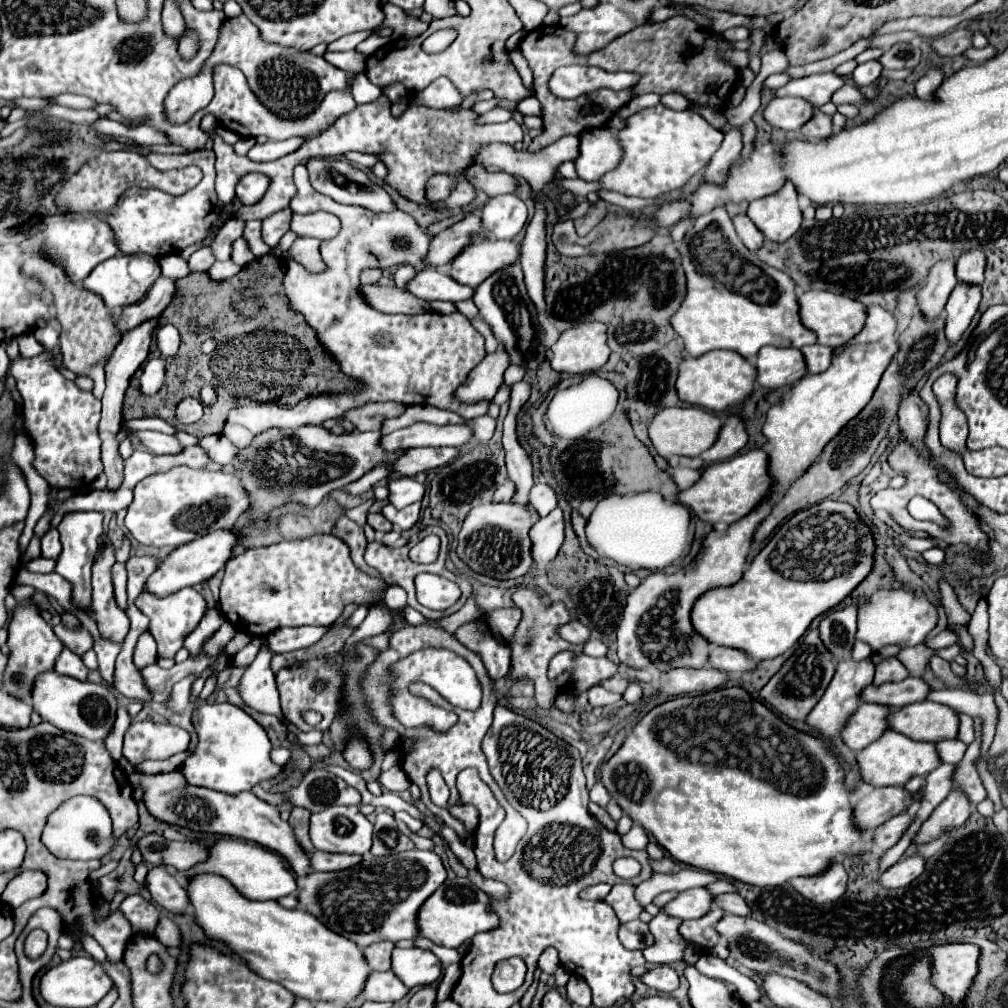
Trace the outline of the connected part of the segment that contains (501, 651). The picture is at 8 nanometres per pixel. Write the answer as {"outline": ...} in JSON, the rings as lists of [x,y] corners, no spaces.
{"outline":[[[463,624],[455,632],[457,640],[463,642],[469,650],[477,652],[493,680],[503,680],[509,672],[509,654],[505,644],[501,644],[497,638],[489,636],[483,628],[483,624]]]}

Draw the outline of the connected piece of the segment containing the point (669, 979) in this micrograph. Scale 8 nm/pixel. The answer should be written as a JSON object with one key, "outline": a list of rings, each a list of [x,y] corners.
{"outline":[[[653,966],[645,974],[641,974],[639,980],[649,988],[657,988],[659,992],[673,992],[679,984],[671,966]]]}

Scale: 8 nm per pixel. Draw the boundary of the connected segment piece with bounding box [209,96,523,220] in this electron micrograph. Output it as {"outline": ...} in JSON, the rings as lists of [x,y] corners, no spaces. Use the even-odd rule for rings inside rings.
{"outline":[[[379,96],[375,102],[369,104],[359,104],[355,110],[339,116],[339,120],[333,122],[333,126],[327,132],[321,132],[315,138],[309,138],[299,150],[293,154],[287,154],[279,160],[263,162],[257,164],[249,160],[247,156],[237,156],[233,146],[227,144],[215,130],[209,132],[213,140],[213,152],[217,156],[217,182],[215,190],[219,200],[229,204],[235,198],[235,187],[239,180],[249,174],[249,172],[263,172],[267,174],[273,182],[261,202],[255,206],[243,206],[235,214],[241,220],[263,220],[283,208],[289,206],[291,198],[295,196],[295,184],[293,184],[293,168],[299,162],[305,162],[309,158],[325,158],[325,156],[337,156],[345,154],[351,150],[365,152],[365,154],[375,154],[379,160],[385,164],[389,170],[385,176],[385,184],[389,184],[393,190],[397,190],[403,198],[415,202],[415,204],[425,204],[431,208],[445,208],[445,210],[455,210],[455,208],[467,208],[475,198],[475,186],[467,178],[467,168],[471,168],[477,162],[479,150],[487,144],[493,142],[503,142],[503,144],[517,144],[523,140],[523,130],[515,120],[503,122],[503,124],[479,124],[477,122],[479,114],[473,112],[471,108],[457,108],[457,110],[435,110],[427,106],[417,106],[409,104],[407,110],[401,116],[393,116],[389,110],[389,100],[385,96]],[[435,174],[447,174],[455,180],[455,190],[453,194],[439,202],[433,204],[427,200],[427,180]]]}

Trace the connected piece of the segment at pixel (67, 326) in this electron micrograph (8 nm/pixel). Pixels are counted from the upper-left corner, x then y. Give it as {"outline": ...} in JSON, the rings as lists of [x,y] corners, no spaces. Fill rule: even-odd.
{"outline":[[[43,252],[25,254],[23,272],[39,278],[53,292],[53,306],[57,308],[57,320],[61,324],[61,360],[65,368],[69,368],[71,372],[93,378],[93,394],[101,398],[105,390],[105,362],[111,356],[111,350],[115,350],[115,346],[121,340],[121,332],[115,328],[115,322],[107,306],[103,304],[103,298],[95,296],[95,292],[87,292],[85,288],[73,284],[63,272],[63,266],[55,264],[53,260],[47,260]]]}

